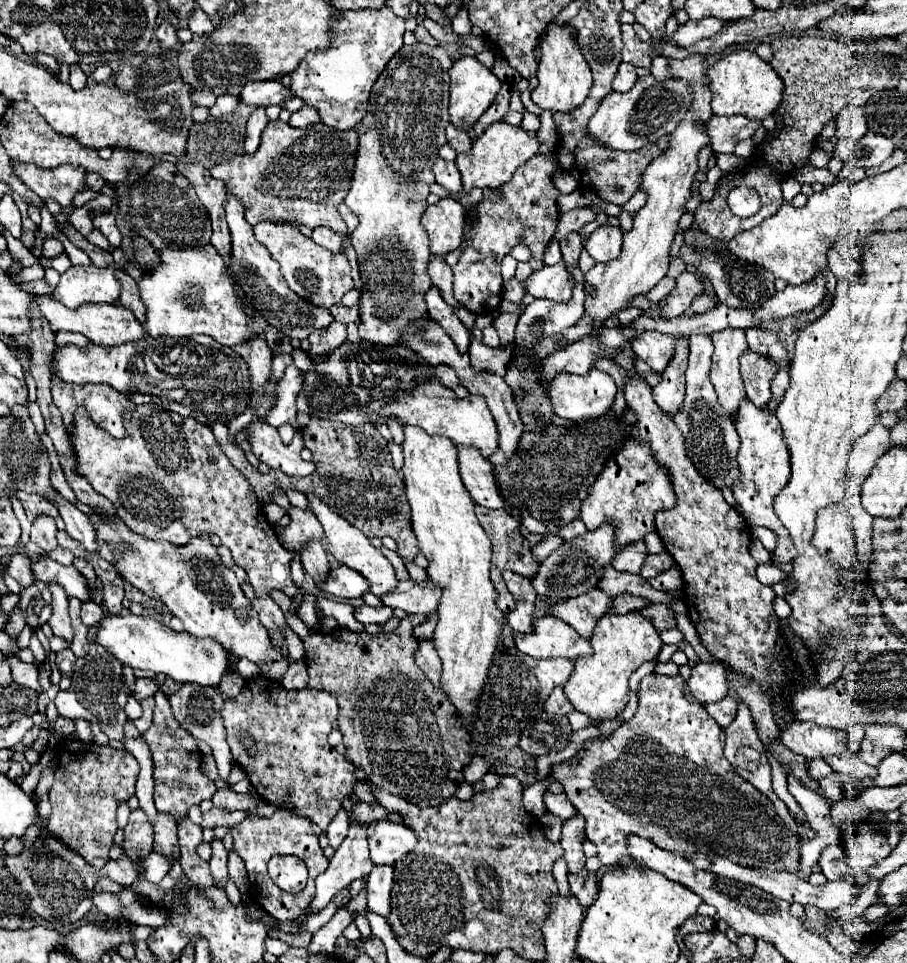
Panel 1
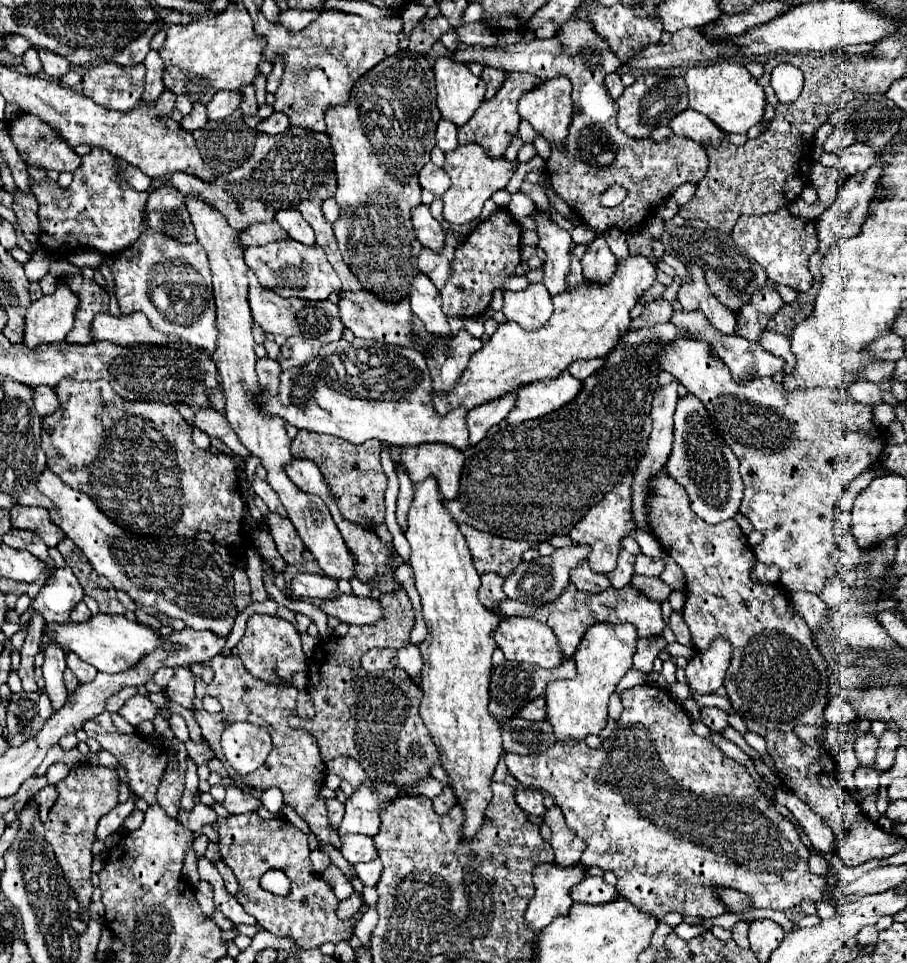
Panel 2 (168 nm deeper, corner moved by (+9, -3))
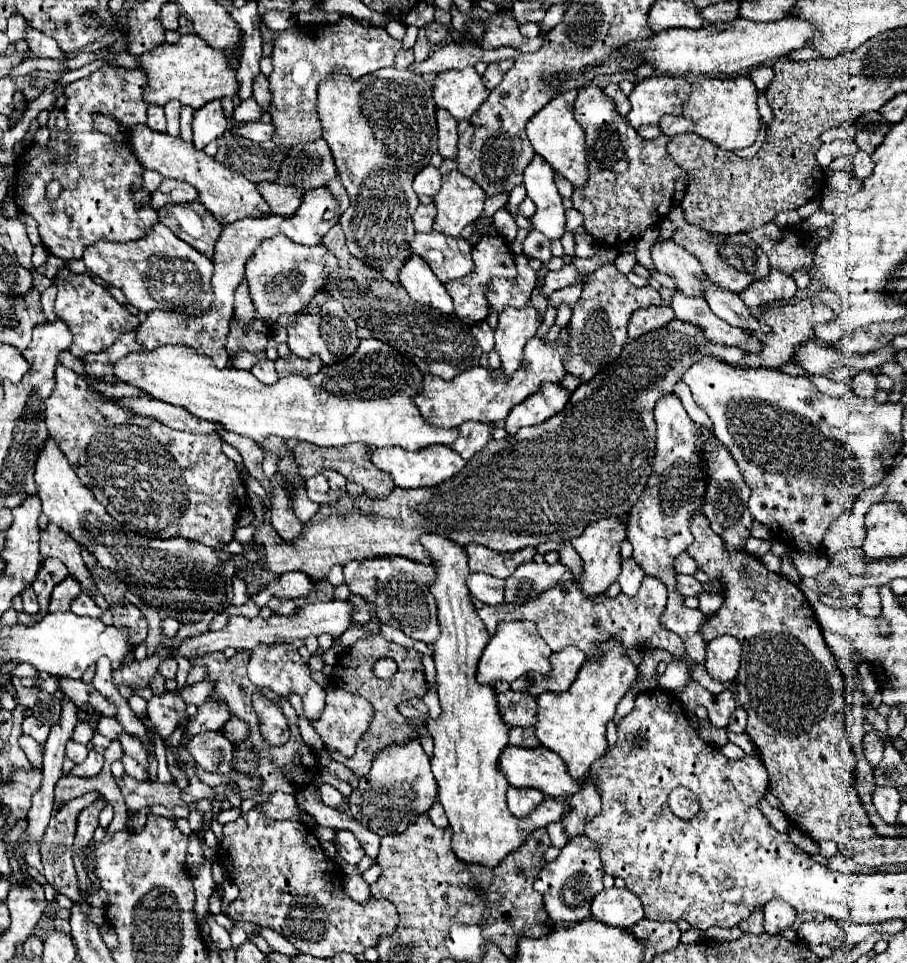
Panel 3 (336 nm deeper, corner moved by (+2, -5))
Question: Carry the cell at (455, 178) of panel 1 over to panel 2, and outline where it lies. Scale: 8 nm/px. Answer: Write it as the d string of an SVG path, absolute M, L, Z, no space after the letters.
M426 163L420 173L418 173L418 181L422 189L432 191L434 195L444 195L446 189L450 187L450 177L446 175L446 171L442 167L436 167L434 163Z

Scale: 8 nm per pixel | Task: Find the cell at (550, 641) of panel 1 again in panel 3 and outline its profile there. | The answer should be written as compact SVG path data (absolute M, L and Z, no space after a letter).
M531 621L499 623L499 629L491 637L491 641L487 643L487 647L485 647L485 651L483 651L481 659L479 659L477 679L481 683L493 685L499 679L515 681L517 677L521 677L527 671L537 671L537 673L545 675L553 667L551 661L549 661L551 655L553 655L553 651L547 647L545 639L539 635L535 623L531 623Z

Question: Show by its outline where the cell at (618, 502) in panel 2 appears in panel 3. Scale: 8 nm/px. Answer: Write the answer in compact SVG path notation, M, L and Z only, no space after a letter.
M627 515L625 517L609 517L603 521L591 523L581 537L571 539L571 545L575 551L581 555L585 563L585 573L583 579L579 579L579 585L583 593L587 595L601 595L607 591L607 587L617 581L619 571L621 571L621 543L625 541L625 531L627 531Z

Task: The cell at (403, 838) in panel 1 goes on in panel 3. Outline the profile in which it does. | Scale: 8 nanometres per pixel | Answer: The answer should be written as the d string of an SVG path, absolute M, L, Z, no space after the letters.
M341 829L337 833L337 843L339 843L339 851L341 851L343 859L349 865L357 865L365 857L365 851L363 851L361 843L357 841L357 837L349 829Z

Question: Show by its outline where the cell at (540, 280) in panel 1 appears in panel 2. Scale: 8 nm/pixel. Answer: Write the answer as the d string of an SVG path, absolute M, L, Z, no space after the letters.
M542 283L530 285L526 291L504 291L502 313L506 321L516 321L522 329L540 329L552 315L552 301Z

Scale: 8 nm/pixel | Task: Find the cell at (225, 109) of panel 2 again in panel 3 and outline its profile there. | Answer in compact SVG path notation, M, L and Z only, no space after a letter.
M219 99L207 103L205 107L201 107L195 113L195 119L193 119L193 143L195 143L195 147L203 149L209 141L217 139L225 127L227 127L227 117L225 117L223 103Z

